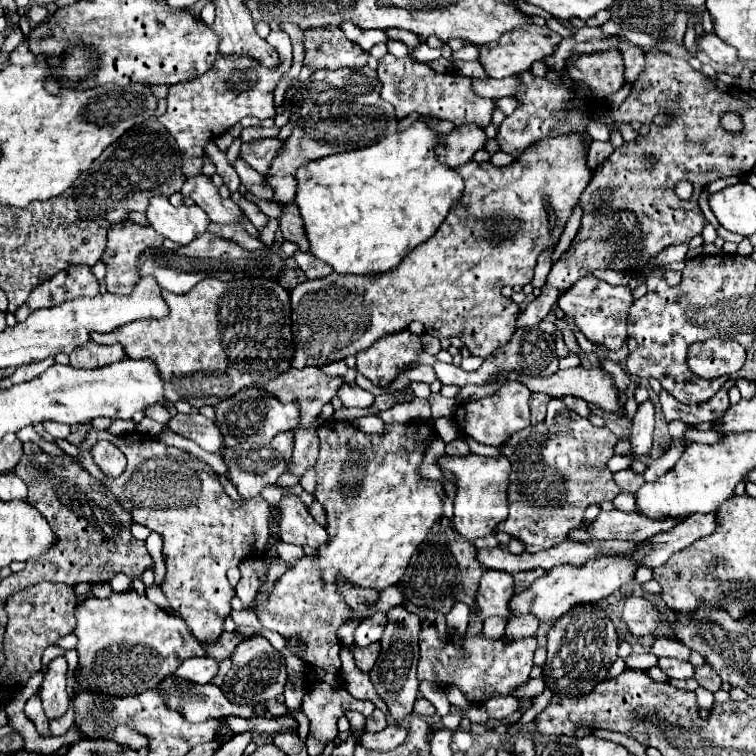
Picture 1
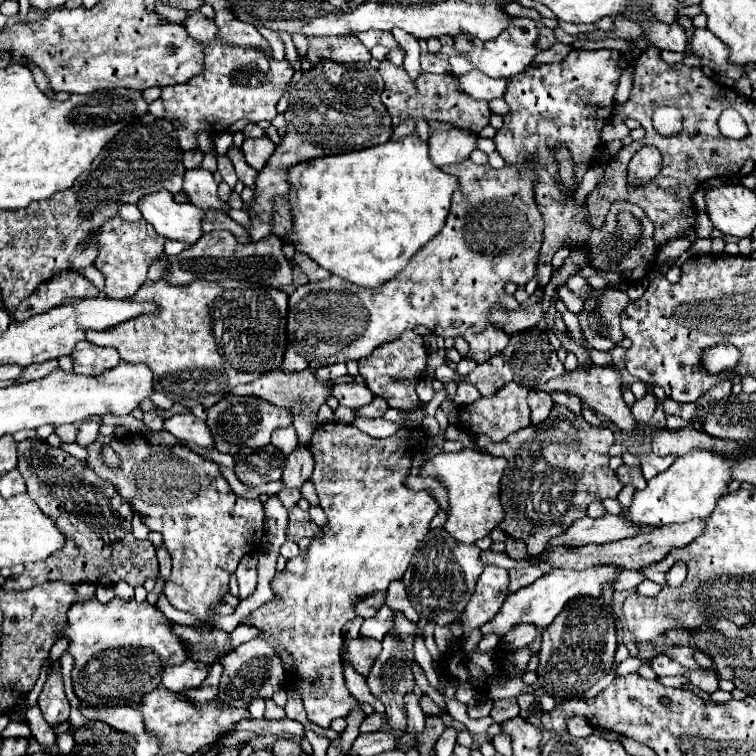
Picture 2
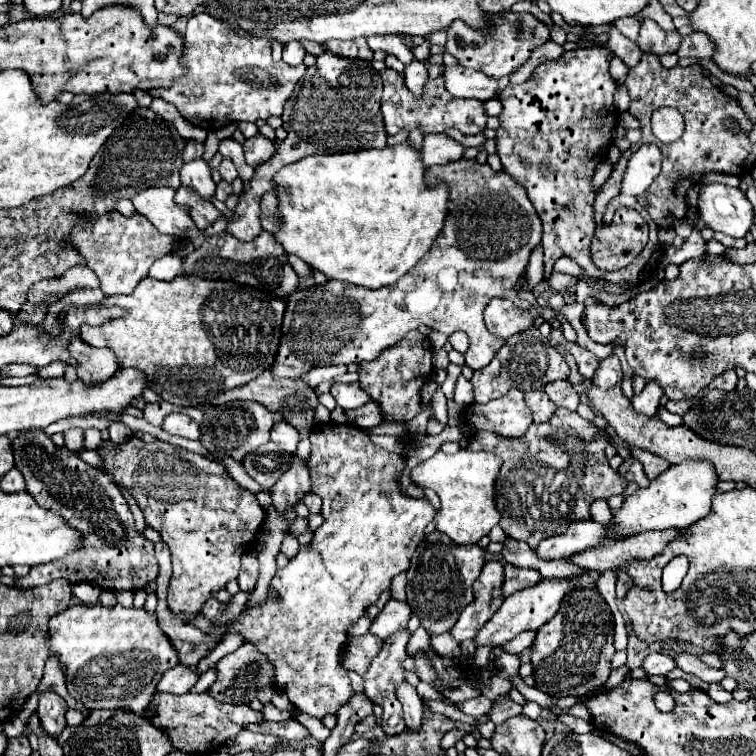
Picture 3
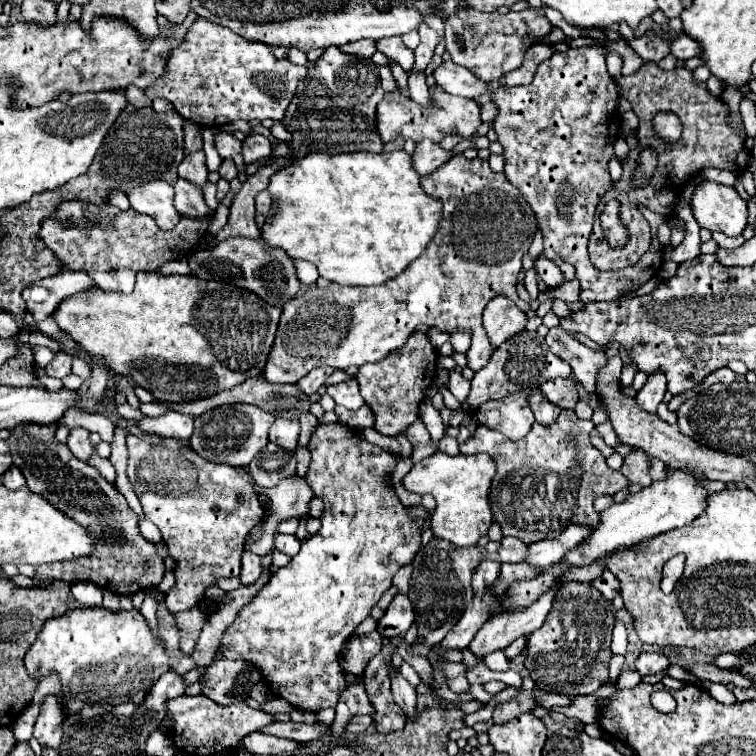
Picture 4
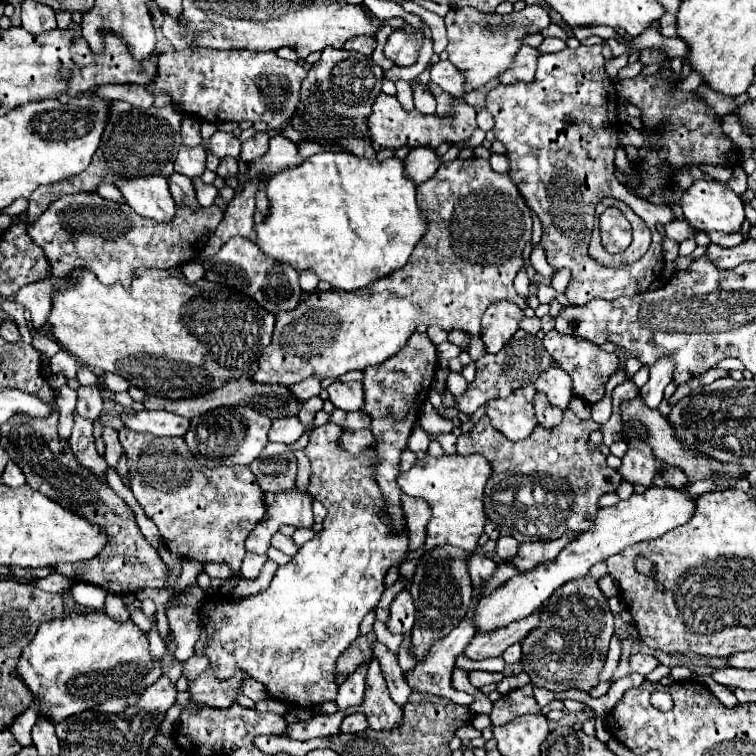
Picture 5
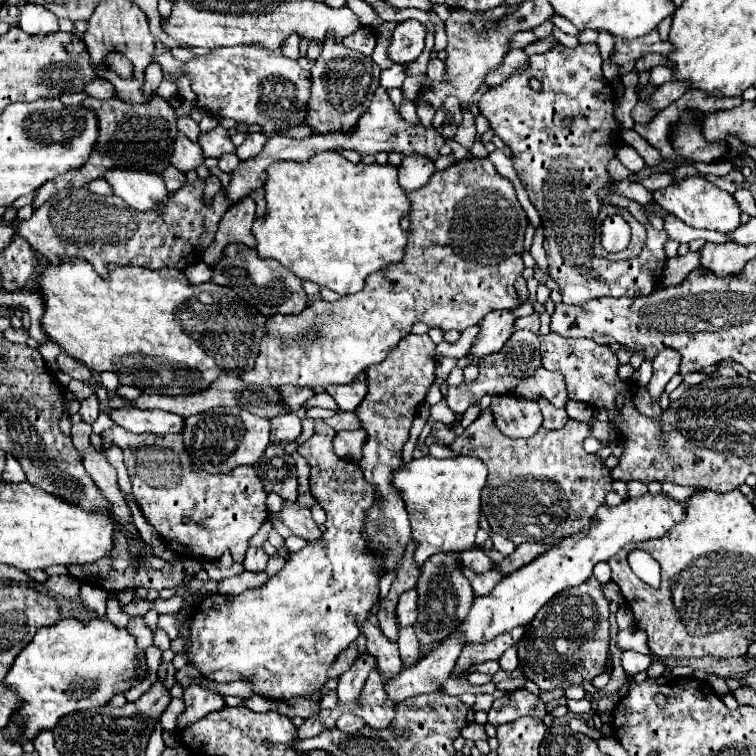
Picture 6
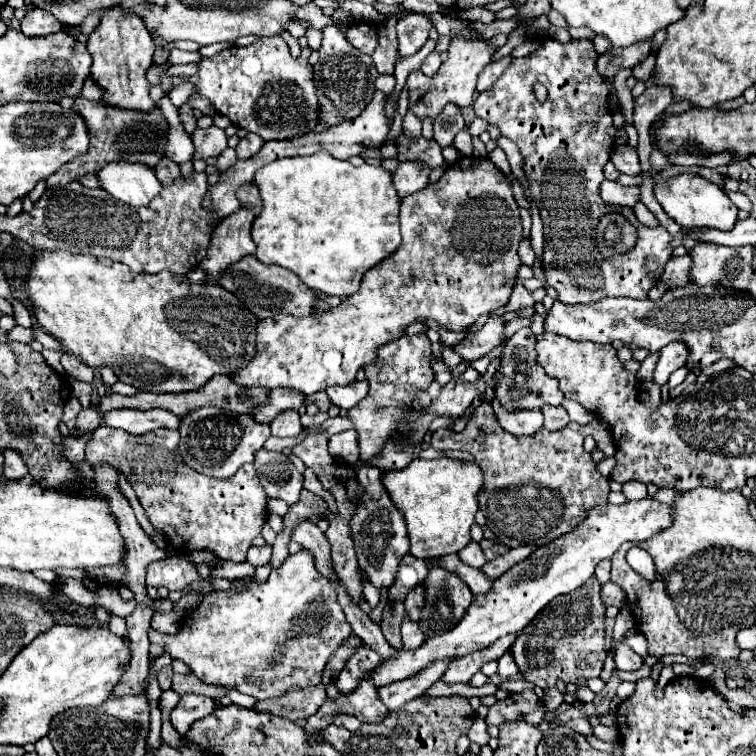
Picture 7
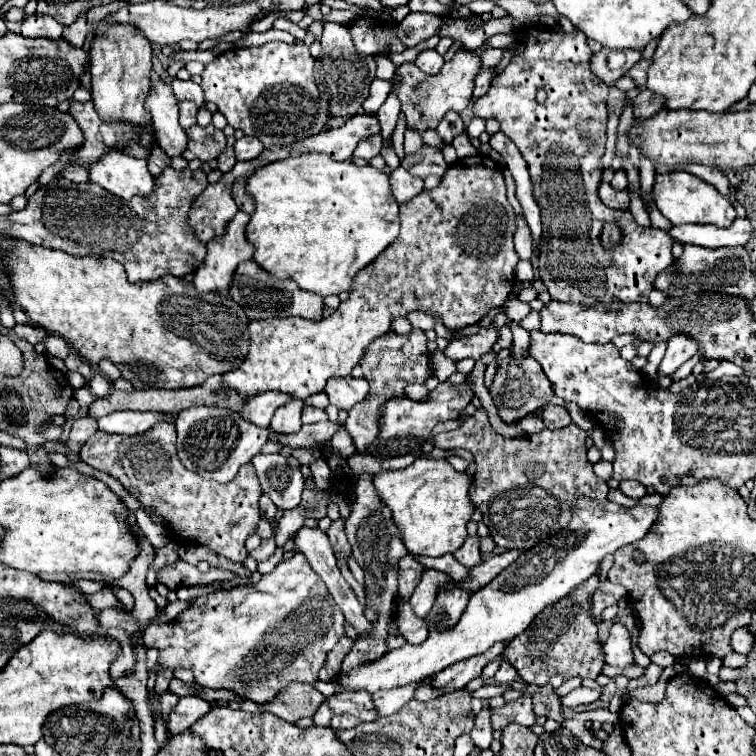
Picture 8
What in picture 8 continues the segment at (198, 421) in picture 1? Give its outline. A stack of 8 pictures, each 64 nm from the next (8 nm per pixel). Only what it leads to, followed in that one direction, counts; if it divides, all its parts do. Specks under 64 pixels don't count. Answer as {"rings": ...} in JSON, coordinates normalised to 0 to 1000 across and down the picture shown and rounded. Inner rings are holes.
{"rings":[[[148,545],[130,556],[130,569],[140,574],[188,574],[204,561],[217,558],[217,548],[209,545]]]}

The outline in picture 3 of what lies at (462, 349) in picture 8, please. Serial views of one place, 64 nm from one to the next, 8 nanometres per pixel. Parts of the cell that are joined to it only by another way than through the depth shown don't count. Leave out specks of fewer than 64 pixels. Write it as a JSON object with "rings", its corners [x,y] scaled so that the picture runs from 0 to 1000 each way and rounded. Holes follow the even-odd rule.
{"rings":[[[653,394],[640,410],[640,426],[648,442],[672,450],[677,442],[693,439],[704,431],[706,421],[701,413],[680,407],[669,394]]]}

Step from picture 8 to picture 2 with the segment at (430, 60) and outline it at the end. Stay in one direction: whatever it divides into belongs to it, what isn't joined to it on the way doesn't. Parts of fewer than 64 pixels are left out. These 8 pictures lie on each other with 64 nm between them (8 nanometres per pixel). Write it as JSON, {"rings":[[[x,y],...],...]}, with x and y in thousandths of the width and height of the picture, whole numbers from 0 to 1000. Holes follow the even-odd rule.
{"rings":[[[622,93],[616,98],[601,98],[598,101],[606,106],[608,111],[608,122],[616,122],[619,127],[630,130],[630,132],[651,132],[651,130],[664,130],[672,108],[669,106],[656,106],[656,103],[646,103],[640,95],[635,93]]]}

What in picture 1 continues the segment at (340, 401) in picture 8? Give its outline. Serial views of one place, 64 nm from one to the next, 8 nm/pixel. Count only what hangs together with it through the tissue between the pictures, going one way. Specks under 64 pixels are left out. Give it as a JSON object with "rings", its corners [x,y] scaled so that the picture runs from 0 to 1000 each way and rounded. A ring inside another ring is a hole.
{"rings":[[[471,505],[452,508],[452,513],[447,513],[447,526],[458,540],[489,540],[495,532],[495,521],[479,516]]]}

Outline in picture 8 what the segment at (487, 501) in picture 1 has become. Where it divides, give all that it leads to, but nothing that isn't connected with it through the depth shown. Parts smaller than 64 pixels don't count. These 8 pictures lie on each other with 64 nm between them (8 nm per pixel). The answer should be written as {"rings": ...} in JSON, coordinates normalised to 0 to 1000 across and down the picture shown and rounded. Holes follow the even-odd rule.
{"rings":[[[553,606],[532,622],[495,627],[500,659],[516,672],[534,722],[550,735],[587,735],[614,720],[619,712],[616,690],[627,677],[627,667],[619,659],[622,640],[624,632],[614,624],[603,624],[590,608],[574,606]]]}

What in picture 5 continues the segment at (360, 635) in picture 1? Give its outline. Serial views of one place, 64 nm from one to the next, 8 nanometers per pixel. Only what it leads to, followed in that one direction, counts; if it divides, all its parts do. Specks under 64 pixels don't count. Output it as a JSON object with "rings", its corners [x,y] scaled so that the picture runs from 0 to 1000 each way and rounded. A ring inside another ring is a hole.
{"rings":[[[532,780],[524,794],[519,796],[516,804],[516,820],[511,825],[513,836],[519,839],[537,839],[545,833],[548,828],[548,815],[550,815],[550,804],[548,804],[548,794],[542,788],[542,780]]]}

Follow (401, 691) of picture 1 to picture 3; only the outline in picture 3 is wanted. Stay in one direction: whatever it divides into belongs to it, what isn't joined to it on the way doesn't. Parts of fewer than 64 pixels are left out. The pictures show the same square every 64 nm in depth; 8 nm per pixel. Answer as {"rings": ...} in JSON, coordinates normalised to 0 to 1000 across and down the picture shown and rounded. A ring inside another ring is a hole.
{"rings":[[[529,833],[519,841],[513,841],[508,847],[508,854],[503,860],[503,865],[492,873],[487,889],[481,892],[481,899],[492,899],[492,929],[505,934],[505,966],[511,968],[511,974],[521,974],[524,968],[534,968],[537,966],[537,958],[532,952],[532,934],[524,923],[524,907],[529,902],[534,902],[534,881],[532,881],[532,873],[540,870],[540,862],[537,862],[537,849],[542,847],[542,836],[540,833]]]}

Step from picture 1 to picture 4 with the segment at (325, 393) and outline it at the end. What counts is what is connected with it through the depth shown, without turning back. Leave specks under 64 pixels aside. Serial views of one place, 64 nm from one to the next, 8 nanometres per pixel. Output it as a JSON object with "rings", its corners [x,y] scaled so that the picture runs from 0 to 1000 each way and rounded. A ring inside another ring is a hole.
{"rings":[[[347,497],[341,500],[331,500],[331,503],[323,503],[320,508],[304,513],[304,516],[294,516],[294,519],[286,519],[283,524],[275,524],[275,526],[267,526],[267,529],[257,529],[257,532],[246,532],[246,534],[225,534],[225,532],[214,532],[217,537],[222,537],[225,542],[233,542],[238,548],[249,548],[249,550],[265,550],[267,545],[278,542],[278,540],[286,540],[286,537],[294,537],[294,534],[336,534],[368,553],[384,553],[384,556],[394,556],[397,548],[407,545],[410,542],[410,526],[405,521],[397,519],[397,513],[392,508],[360,508],[360,505],[352,505]],[[394,593],[392,595],[392,606],[394,606],[394,622],[392,622],[392,627],[402,632],[405,624],[407,624],[407,616],[410,616],[410,598],[407,598],[407,593]]]}

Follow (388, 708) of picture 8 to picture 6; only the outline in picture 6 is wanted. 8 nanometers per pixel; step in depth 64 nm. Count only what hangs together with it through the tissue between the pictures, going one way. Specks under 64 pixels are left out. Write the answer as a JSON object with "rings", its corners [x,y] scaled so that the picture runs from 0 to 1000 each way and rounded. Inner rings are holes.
{"rings":[[[595,841],[569,868],[526,892],[521,899],[511,902],[511,921],[516,921],[521,931],[529,931],[542,921],[582,915],[582,905],[595,894],[603,870],[611,862],[611,854],[614,849],[608,844],[603,847],[603,841]]]}

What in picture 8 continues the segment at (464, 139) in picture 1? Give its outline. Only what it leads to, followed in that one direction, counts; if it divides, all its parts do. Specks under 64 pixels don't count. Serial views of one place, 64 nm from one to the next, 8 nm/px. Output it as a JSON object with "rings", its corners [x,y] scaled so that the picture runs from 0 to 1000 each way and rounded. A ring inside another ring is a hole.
{"rings":[[[526,220],[516,233],[516,246],[519,246],[519,257],[526,265],[526,270],[537,270],[561,251],[561,238],[540,230],[537,222]]]}

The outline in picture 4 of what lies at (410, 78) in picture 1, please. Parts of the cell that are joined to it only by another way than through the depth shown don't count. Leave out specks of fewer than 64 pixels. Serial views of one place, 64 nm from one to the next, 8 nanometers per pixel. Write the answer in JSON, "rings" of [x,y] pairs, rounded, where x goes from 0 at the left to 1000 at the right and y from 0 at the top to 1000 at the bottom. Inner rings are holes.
{"rings":[[[582,114],[569,116],[571,140],[556,140],[542,130],[534,130],[526,119],[519,124],[508,124],[505,135],[500,138],[500,177],[505,190],[521,188],[524,180],[534,185],[548,185],[550,190],[561,183],[569,183],[574,188],[585,188],[593,177],[606,177],[608,183],[622,183],[627,172],[638,164],[635,161],[635,140],[630,132],[622,130],[606,130],[590,124]]]}

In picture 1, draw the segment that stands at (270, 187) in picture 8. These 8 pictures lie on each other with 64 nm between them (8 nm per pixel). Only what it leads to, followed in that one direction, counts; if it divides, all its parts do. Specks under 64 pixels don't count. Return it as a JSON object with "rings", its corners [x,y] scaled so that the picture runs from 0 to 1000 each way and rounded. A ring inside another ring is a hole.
{"rings":[[[550,159],[540,172],[521,175],[495,193],[399,217],[394,228],[389,228],[394,238],[389,265],[402,294],[410,336],[439,352],[447,362],[492,368],[521,357],[542,331],[571,315],[614,251],[608,230],[574,206],[574,193],[582,180],[585,177],[569,172],[563,161]]]}

